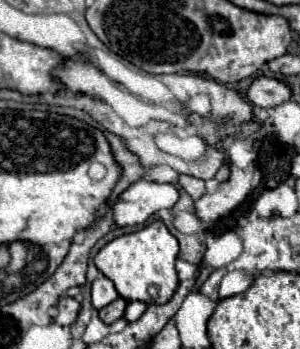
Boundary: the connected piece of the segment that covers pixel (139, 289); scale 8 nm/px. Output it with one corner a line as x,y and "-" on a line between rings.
152,222
150,226
138,232
124,234
108,242
96,254
94,262
96,268
114,282
118,294
124,300
166,304
178,286
178,276
174,270
176,256
178,256
178,240
168,232
164,222

